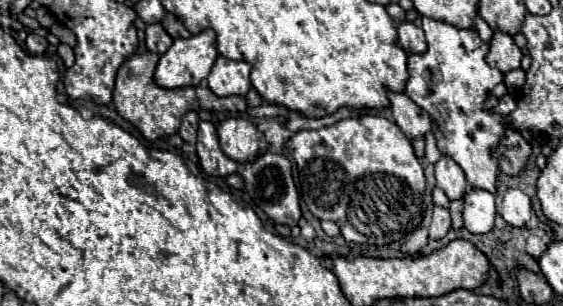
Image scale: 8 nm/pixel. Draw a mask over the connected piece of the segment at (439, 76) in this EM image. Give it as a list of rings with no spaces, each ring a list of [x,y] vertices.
[[[422,17],[422,29],[428,49],[408,57],[410,79],[406,95],[430,115],[438,151],[462,167],[472,187],[496,193],[500,173],[496,149],[504,137],[506,119],[484,109],[484,101],[490,97],[490,91],[504,81],[504,75],[486,63],[488,45],[474,29],[456,29],[430,17]]]

